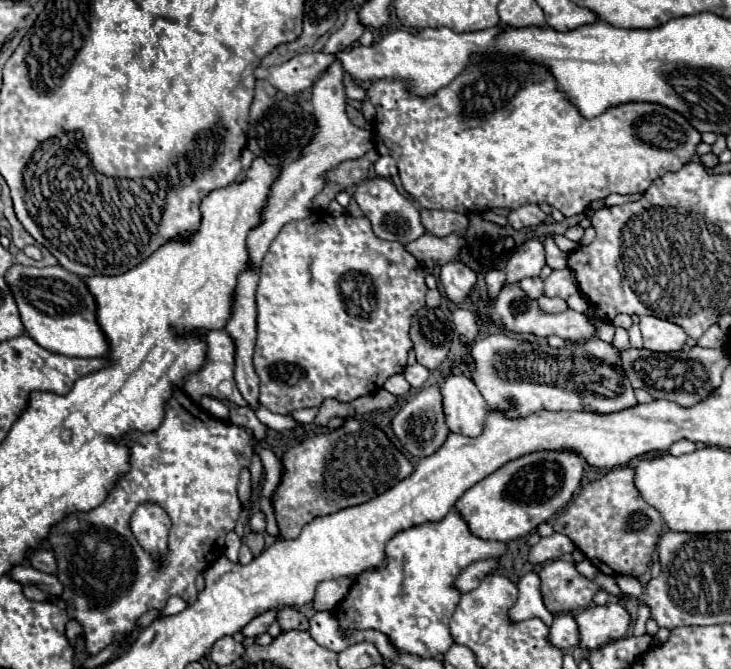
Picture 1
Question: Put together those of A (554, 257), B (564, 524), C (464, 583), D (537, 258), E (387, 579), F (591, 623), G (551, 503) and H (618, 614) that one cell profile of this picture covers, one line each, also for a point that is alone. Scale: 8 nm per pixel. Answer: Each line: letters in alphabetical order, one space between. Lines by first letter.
A
B
C
D
E
F H
G

